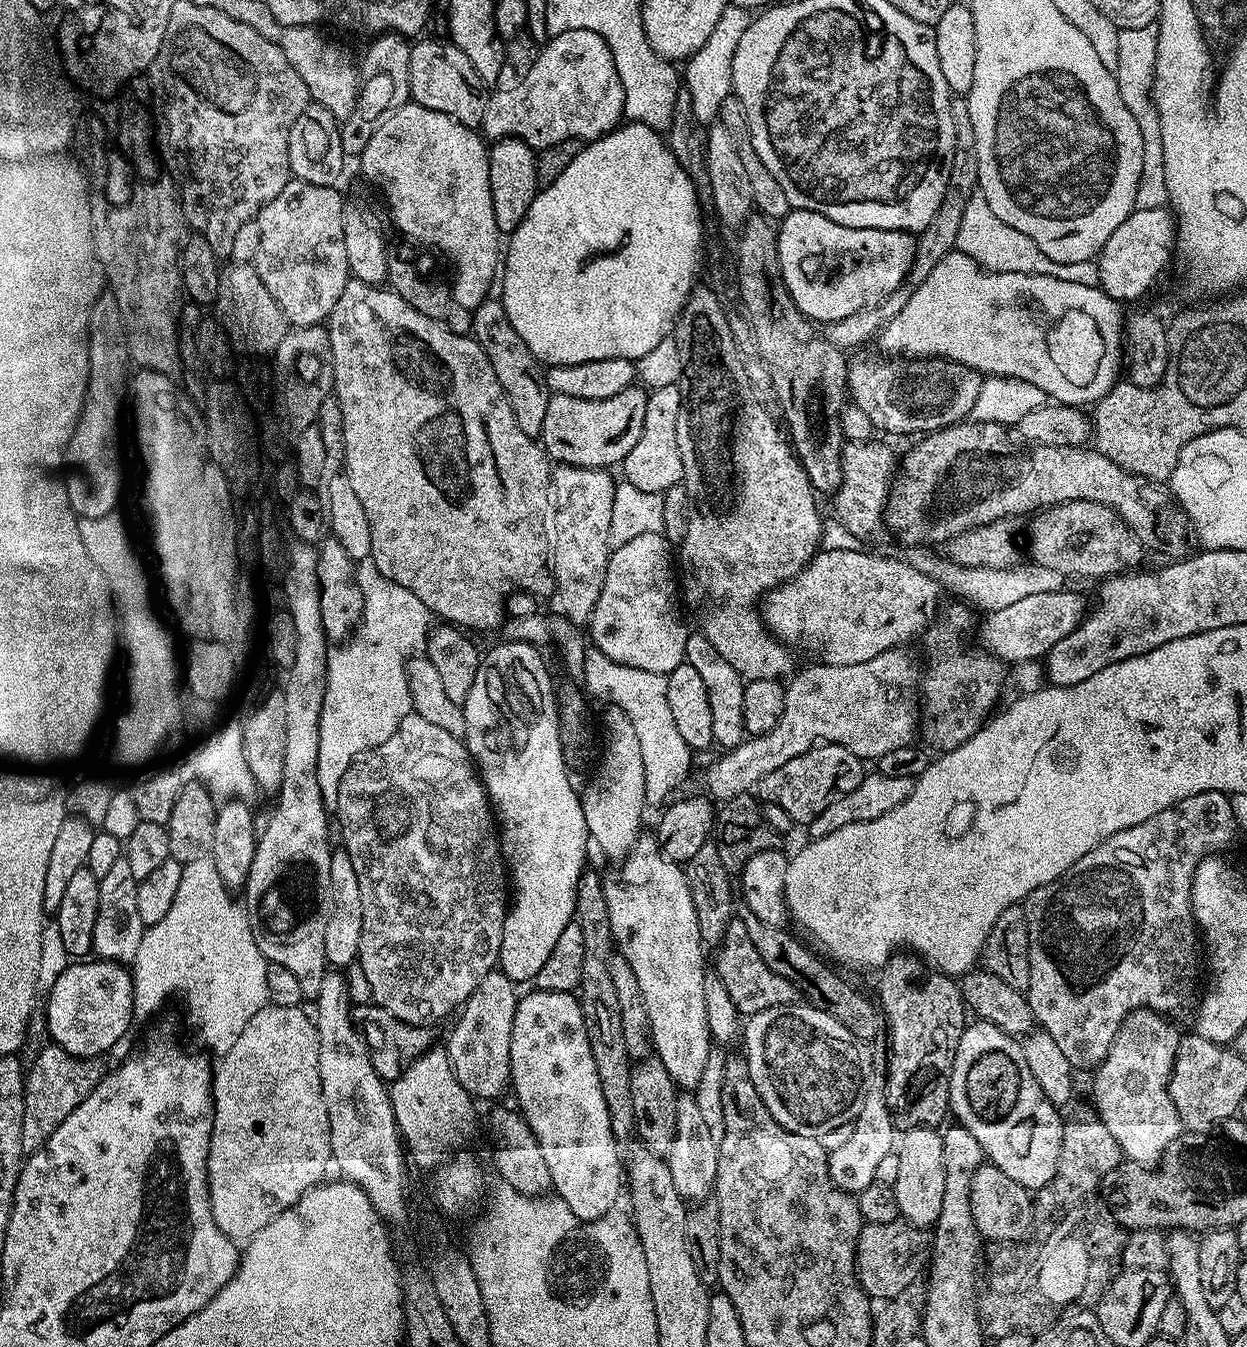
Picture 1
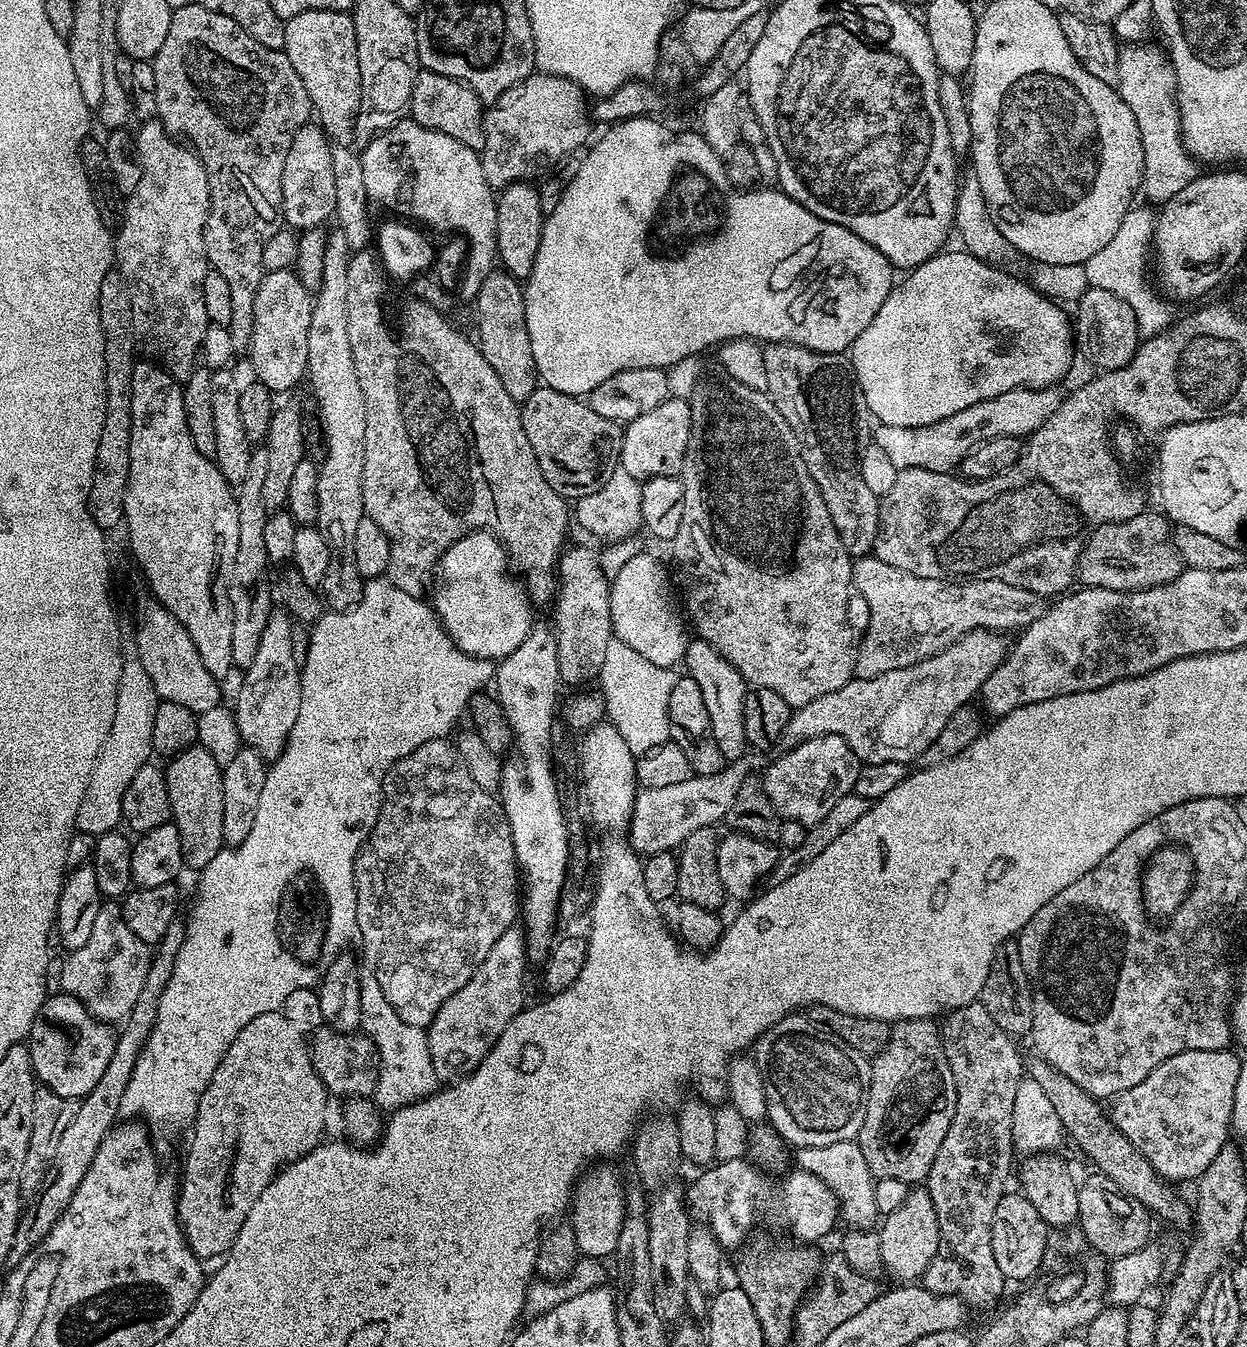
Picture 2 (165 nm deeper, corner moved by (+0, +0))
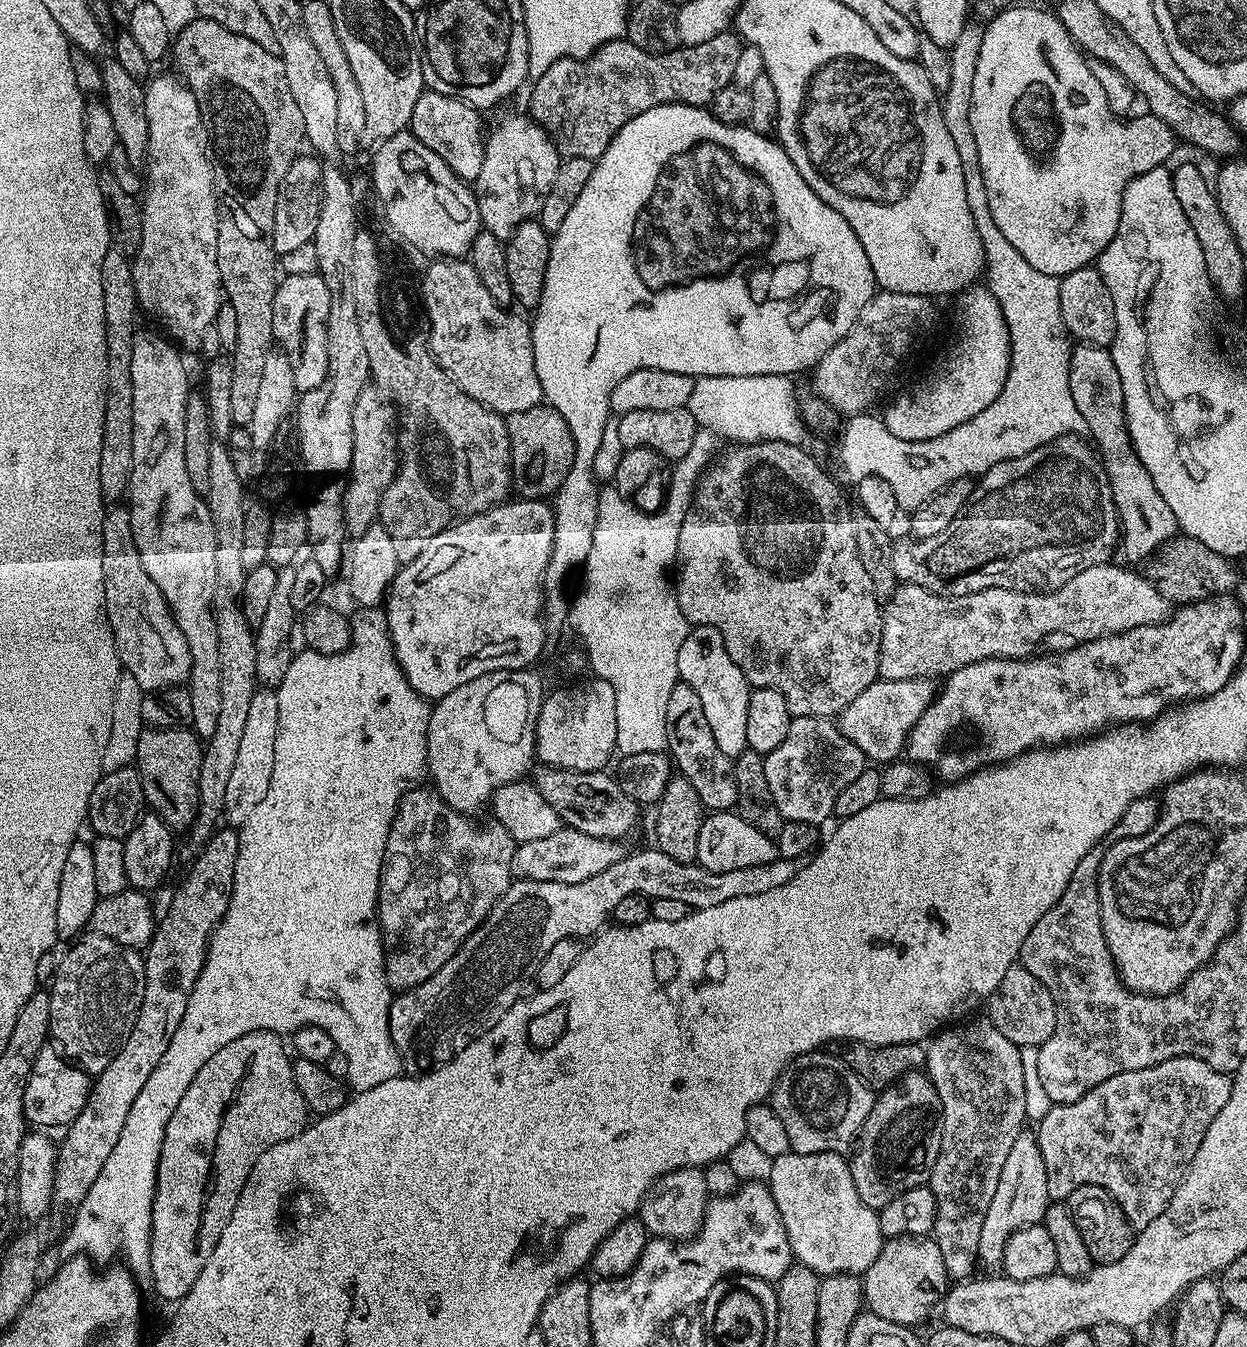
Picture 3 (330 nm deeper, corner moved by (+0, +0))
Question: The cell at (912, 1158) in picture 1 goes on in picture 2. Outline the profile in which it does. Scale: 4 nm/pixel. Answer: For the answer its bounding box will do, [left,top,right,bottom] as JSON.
[878,1186,940,1282]

